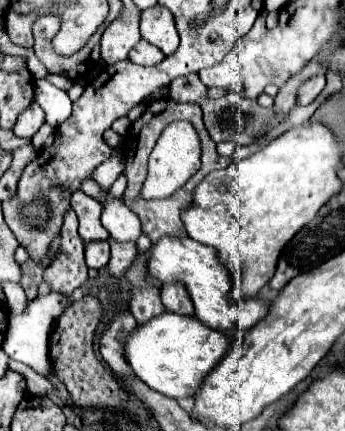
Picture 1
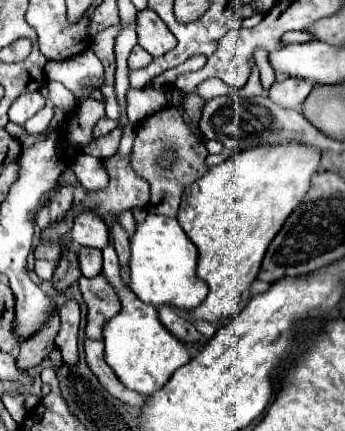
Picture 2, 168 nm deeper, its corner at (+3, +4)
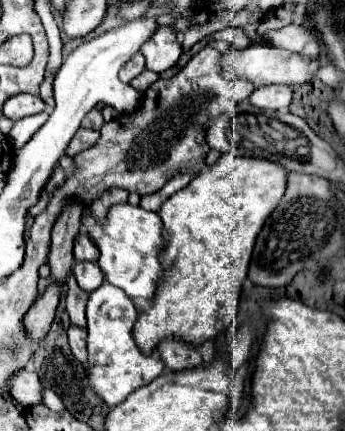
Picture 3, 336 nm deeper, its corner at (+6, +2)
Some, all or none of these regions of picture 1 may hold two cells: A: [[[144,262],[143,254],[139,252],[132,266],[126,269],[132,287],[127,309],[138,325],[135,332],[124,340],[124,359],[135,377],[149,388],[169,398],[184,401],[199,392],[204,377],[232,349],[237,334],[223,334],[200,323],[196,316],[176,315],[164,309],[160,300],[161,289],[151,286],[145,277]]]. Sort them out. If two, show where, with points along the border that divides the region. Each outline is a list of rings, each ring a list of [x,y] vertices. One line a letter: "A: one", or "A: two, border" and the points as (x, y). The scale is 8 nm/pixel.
A: two, border (167, 311), (155, 315), (138, 325)

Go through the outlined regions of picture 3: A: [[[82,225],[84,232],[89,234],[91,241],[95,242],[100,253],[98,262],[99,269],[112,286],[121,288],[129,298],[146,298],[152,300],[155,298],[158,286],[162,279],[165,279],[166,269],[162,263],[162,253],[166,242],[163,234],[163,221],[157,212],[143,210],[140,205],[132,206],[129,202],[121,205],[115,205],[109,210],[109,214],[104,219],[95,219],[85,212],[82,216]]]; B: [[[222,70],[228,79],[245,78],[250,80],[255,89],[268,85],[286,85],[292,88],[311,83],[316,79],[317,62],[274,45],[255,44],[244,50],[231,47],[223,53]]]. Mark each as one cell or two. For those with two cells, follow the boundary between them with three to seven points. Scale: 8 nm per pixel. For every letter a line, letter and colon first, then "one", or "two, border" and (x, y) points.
A: one
B: one

